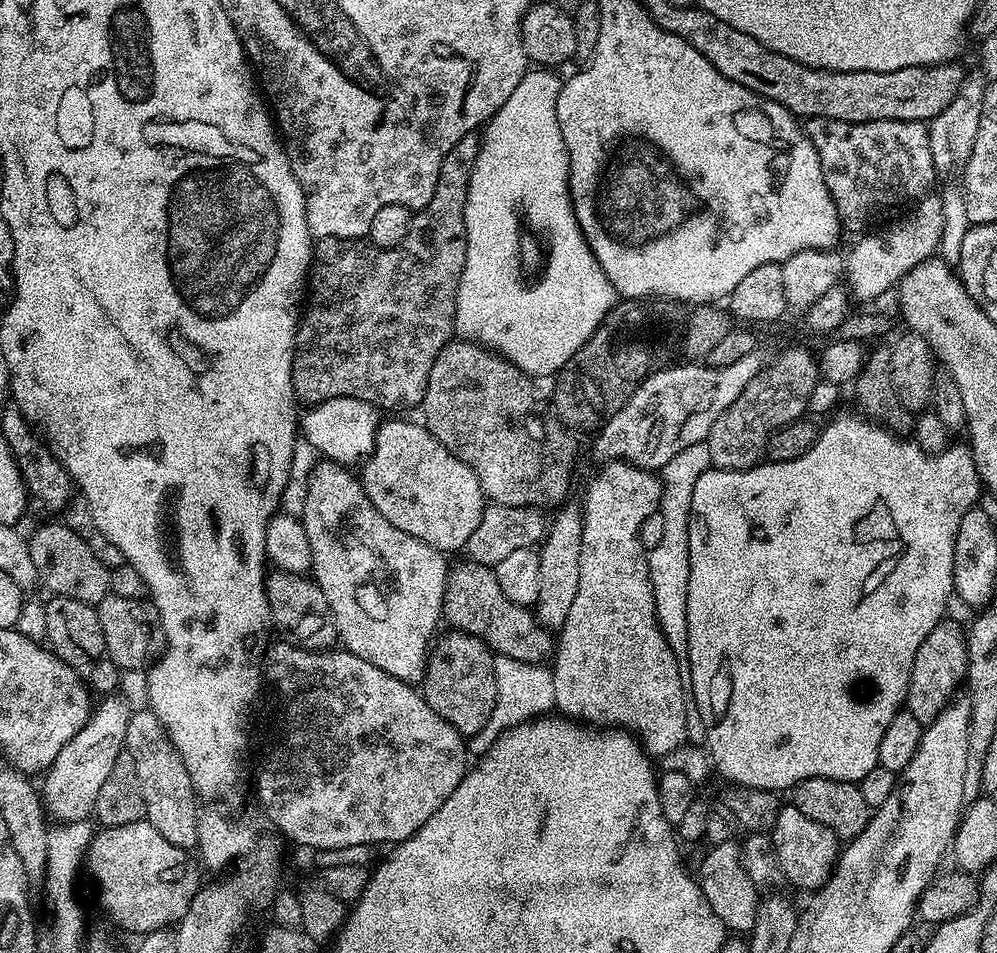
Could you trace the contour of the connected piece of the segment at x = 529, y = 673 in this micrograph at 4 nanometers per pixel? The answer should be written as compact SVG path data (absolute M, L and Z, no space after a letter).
M497 655L494 662L494 682L496 683L494 710L490 710L486 726L482 726L482 730L478 730L478 734L474 734L467 741L468 754L472 758L486 755L504 732L518 727L519 724L527 724L529 720L543 717L554 708L554 678L547 663L518 661L516 658Z

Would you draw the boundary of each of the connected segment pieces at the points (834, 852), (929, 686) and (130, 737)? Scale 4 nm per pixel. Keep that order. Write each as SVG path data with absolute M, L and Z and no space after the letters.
M784 806L781 807L770 835L772 849L776 855L776 864L785 881L789 880L796 888L815 890L831 878L832 870L836 866L836 857L842 851L842 844L834 833L826 830L826 826L814 822L814 818L806 818L802 810Z
M951 618L941 620L930 634L918 646L918 654L914 654L914 670L910 670L910 686L906 710L918 718L925 726L937 720L943 708L952 703L956 692L961 691L968 675L968 641L963 627L959 628Z
M150 710L133 711L130 722L126 726L126 751L134 758L134 770L138 770L138 786L144 803L144 814L170 842L170 846L178 846L185 850L196 848L198 842L198 793L192 785L192 775L186 770L178 750L170 742L164 727Z

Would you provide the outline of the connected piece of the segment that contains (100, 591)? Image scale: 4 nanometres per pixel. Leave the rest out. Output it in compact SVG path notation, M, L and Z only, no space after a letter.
M62 522L44 524L33 536L27 537L30 558L34 558L34 570L41 585L49 588L49 593L66 598L78 598L78 602L86 602L93 606L100 604L104 596L109 595L109 573L98 558L94 558L94 550L86 546L86 542L74 530L70 530Z

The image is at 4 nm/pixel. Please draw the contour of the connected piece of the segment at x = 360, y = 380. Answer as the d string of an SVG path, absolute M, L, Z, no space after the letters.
M473 134L462 138L446 158L442 158L442 170L438 174L438 186L434 186L434 198L424 208L419 209L413 215L410 222L410 230L406 238L393 248L377 249L371 242L358 240L339 240L338 238L326 238L316 240L312 249L312 262L306 281L306 303L302 308L302 315L298 320L296 330L296 347L292 349L292 389L296 392L297 401L311 406L320 404L324 400L329 400L335 396L345 396L346 398L358 398L371 404L375 404L377 409L384 408L412 408L423 405L426 386L430 378L430 366L434 366L434 358L453 339L456 327L456 299L458 298L458 286L462 282L462 270L466 266L466 222L464 221L464 211L466 210L466 190L470 186L470 174L474 170L474 162L480 153L481 137Z

